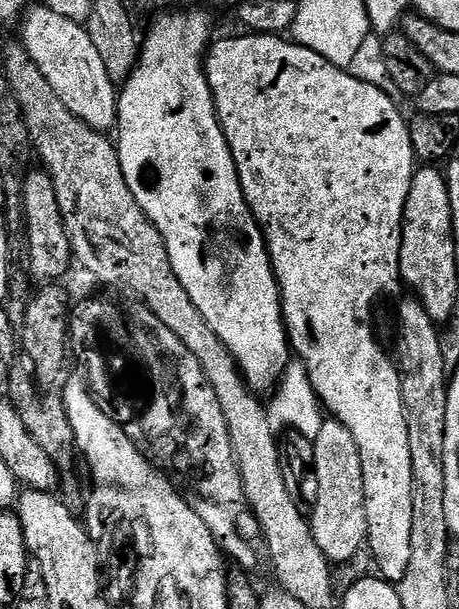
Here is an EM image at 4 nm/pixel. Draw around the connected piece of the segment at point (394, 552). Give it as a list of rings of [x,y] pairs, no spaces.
[[[242,34],[236,39],[223,39],[219,44],[216,42],[205,56],[207,80],[215,98],[215,109],[219,112],[219,124],[222,125],[225,137],[229,141],[229,149],[237,165],[245,201],[251,206],[253,217],[259,222],[259,227],[263,231],[267,251],[271,254],[271,264],[279,279],[279,292],[283,298],[283,319],[287,322],[290,346],[306,367],[309,381],[326,414],[338,423],[343,423],[345,429],[353,433],[353,441],[357,441],[365,477],[369,551],[371,547],[371,555],[379,566],[378,574],[387,582],[397,585],[405,577],[405,569],[409,569],[409,537],[413,537],[413,489],[415,488],[413,453],[409,451],[409,425],[403,400],[403,376],[400,368],[396,366],[393,359],[391,364],[390,357],[379,348],[379,343],[375,340],[375,331],[371,328],[371,310],[383,294],[393,294],[395,286],[400,286],[401,283],[399,262],[403,240],[403,214],[417,170],[411,128],[399,114],[397,105],[381,88],[359,81],[351,75],[351,72],[331,64],[313,49],[302,47],[290,38],[278,35]]]

